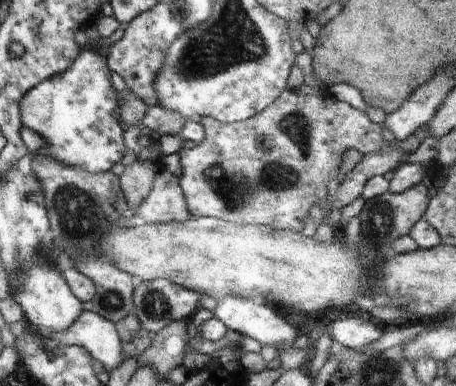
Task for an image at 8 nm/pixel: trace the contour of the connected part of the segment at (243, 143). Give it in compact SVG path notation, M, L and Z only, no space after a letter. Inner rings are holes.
M294 91L282 92L282 95L273 104L270 104L264 111L257 113L256 116L252 116L246 121L223 124L212 115L199 117L198 120L205 131L204 141L201 141L194 148L182 148L177 153L180 156L182 166L179 184L186 198L188 211L192 216L212 216L213 218L232 222L233 224L265 225L272 229L300 232L304 227L306 217L308 217L308 211L313 209L318 203L320 206L325 203L328 195L327 181L332 175L338 173L340 163L342 163L342 155L348 149L356 149L356 151L360 151L364 155L386 147L384 146L384 137L382 137L382 128L384 127L380 127L380 124L372 122L362 110L354 108L347 102L341 102L327 93L322 95L298 95Z

